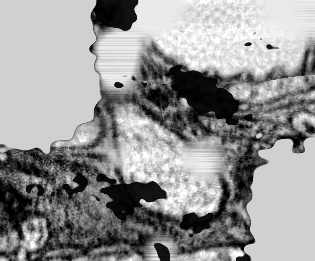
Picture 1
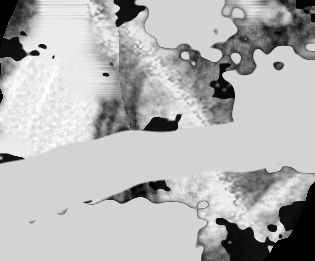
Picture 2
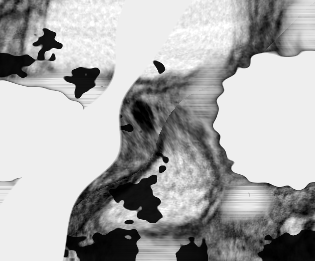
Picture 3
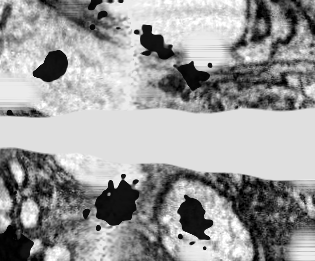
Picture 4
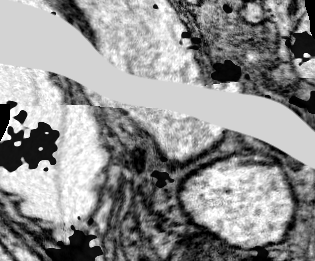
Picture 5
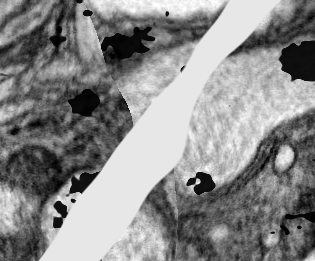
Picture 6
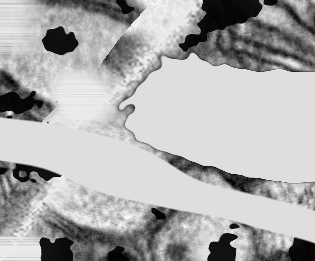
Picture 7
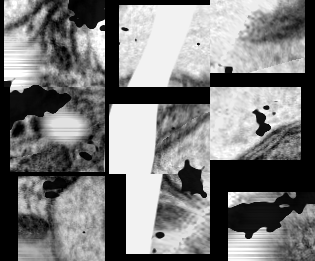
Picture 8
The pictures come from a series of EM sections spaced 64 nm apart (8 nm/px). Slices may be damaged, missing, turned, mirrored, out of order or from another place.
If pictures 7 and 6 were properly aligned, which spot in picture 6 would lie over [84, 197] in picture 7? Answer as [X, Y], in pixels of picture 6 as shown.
[224, 145]

